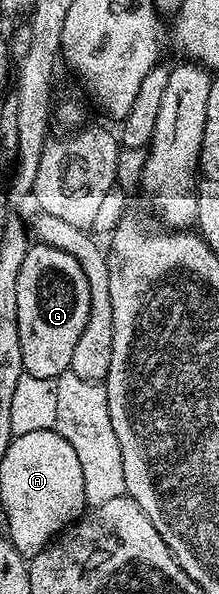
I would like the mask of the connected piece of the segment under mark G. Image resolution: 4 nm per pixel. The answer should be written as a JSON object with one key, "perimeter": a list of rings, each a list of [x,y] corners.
{"perimeter":[[[35,242],[30,246],[24,257],[24,265],[20,265],[20,273],[16,277],[16,313],[20,329],[23,372],[32,377],[57,380],[59,375],[68,371],[76,341],[80,341],[80,333],[84,333],[84,325],[88,325],[89,312],[88,277],[84,277],[80,261],[76,261],[72,253],[64,253],[64,249],[56,249],[47,243]]]}

